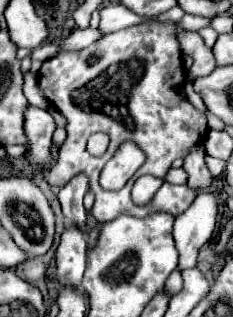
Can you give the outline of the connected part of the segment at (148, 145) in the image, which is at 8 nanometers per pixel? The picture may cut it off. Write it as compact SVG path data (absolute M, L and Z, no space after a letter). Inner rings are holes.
M170 20L136 24L106 34L80 52L62 52L46 60L38 72L38 84L50 104L66 118L68 132L66 142L60 148L58 162L50 168L48 184L64 186L72 174L88 174L90 192L96 198L90 212L100 224L114 220L124 212L138 218L158 210L178 216L198 194L194 188L164 182L148 206L136 206L130 196L136 178L142 174L164 178L174 158L184 158L188 148L202 142L208 132L206 118L196 112L188 100L178 98L178 88L184 82L184 70L176 32L178 28ZM98 130L110 136L110 146L96 158L86 152L86 140ZM126 140L134 142L146 154L146 160L122 190L106 192L98 184L100 170Z

